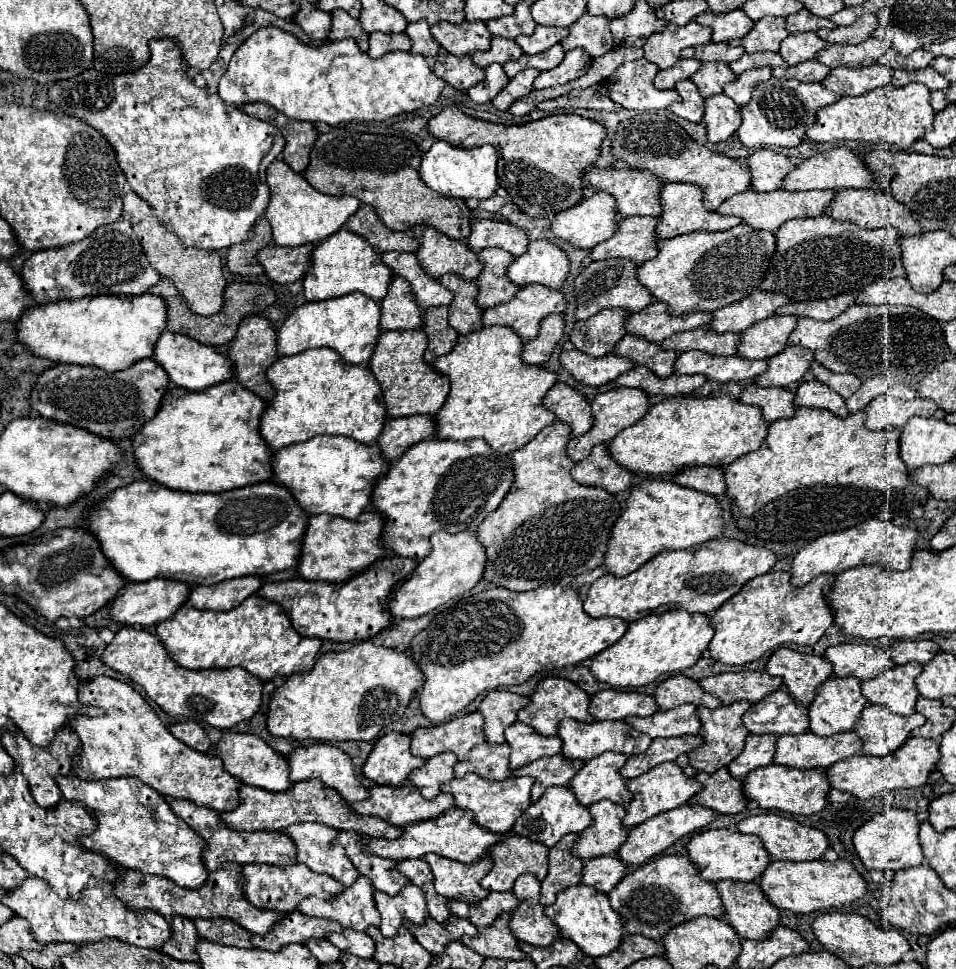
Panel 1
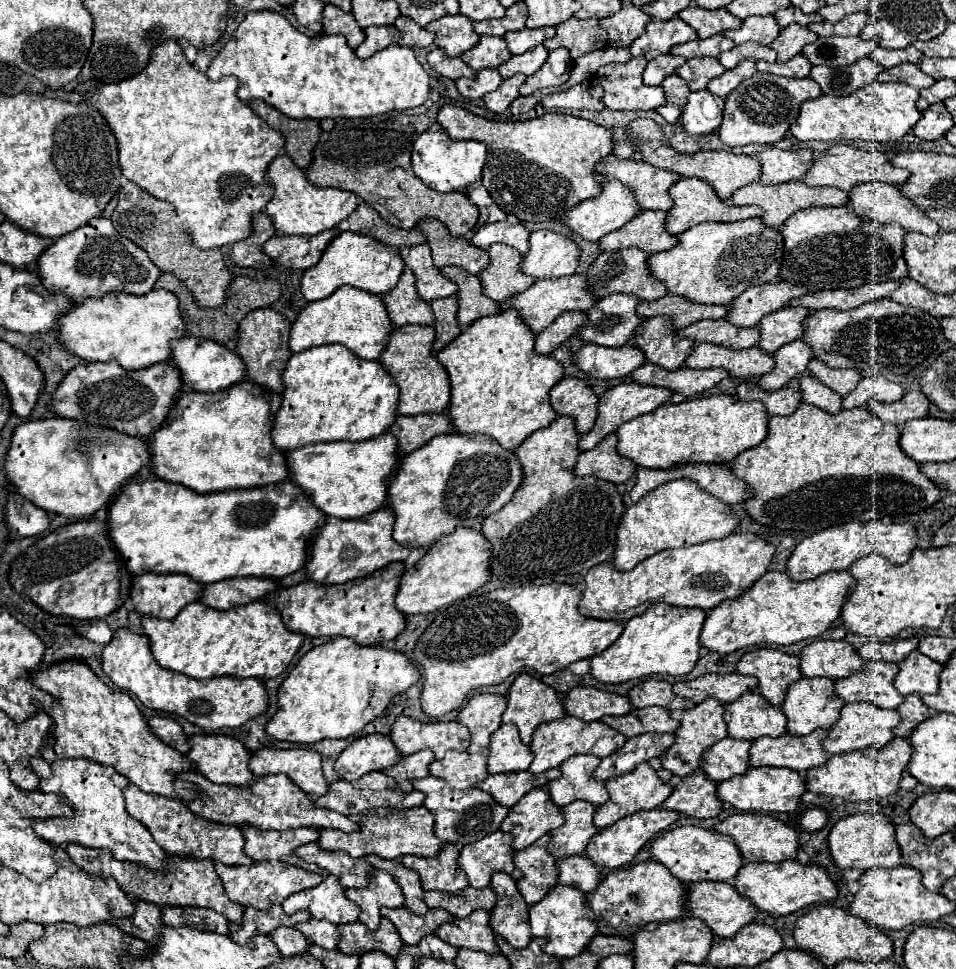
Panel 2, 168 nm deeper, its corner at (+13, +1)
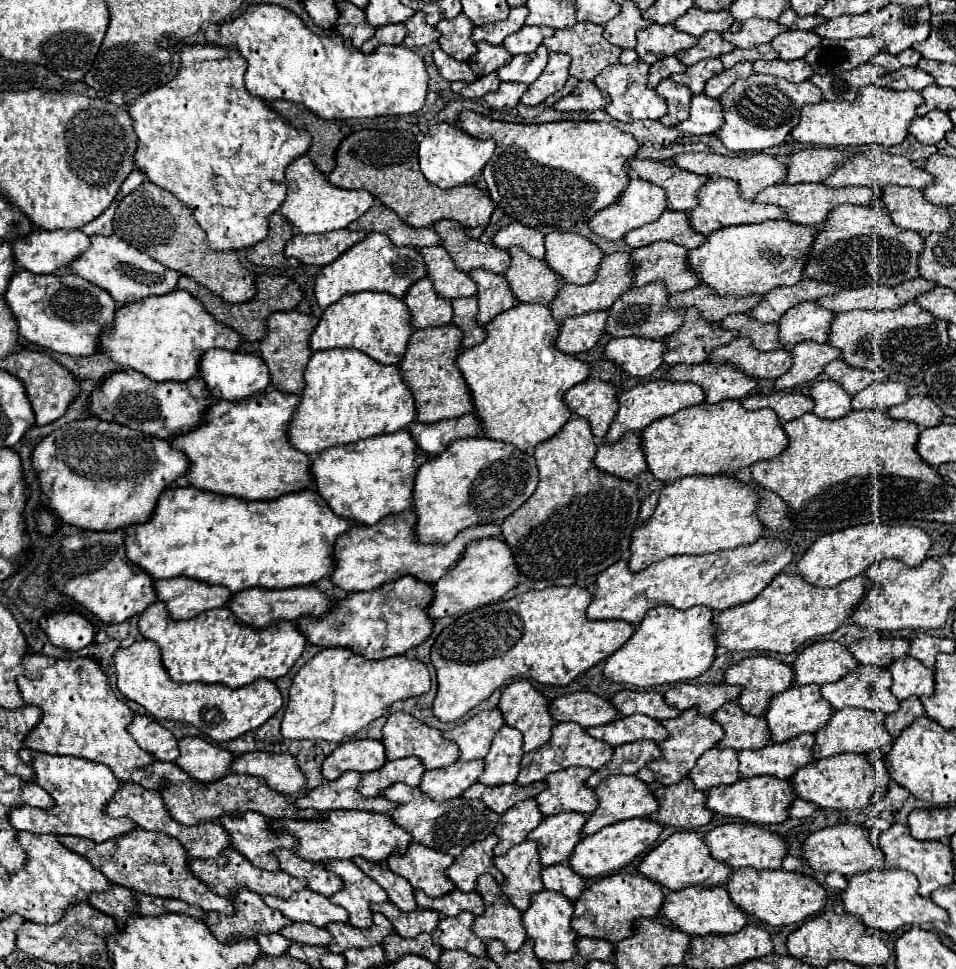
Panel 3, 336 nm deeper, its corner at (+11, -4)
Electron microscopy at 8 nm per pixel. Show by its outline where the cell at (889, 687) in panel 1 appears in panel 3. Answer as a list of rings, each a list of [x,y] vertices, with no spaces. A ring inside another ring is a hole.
[[[859,665],[851,675],[837,683],[821,687],[821,695],[831,703],[833,709],[873,709],[889,715],[899,709],[899,699],[891,693],[889,669],[877,665]]]

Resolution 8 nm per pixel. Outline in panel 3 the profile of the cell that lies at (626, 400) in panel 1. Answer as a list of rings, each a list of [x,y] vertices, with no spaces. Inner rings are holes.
[[[663,379],[641,383],[641,385],[625,391],[625,393],[621,393],[617,397],[619,411],[617,411],[607,435],[603,437],[603,443],[615,443],[627,431],[643,431],[655,419],[673,415],[679,409],[697,405],[701,401],[703,401],[703,389],[699,385],[695,385],[695,383],[671,383],[671,381],[663,381]]]

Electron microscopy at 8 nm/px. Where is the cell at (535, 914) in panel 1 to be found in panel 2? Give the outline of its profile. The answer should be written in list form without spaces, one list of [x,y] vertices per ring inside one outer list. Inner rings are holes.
[[[495,872],[489,884],[497,896],[493,910],[489,912],[491,930],[503,936],[513,948],[525,948],[531,940],[527,904],[517,892],[515,880],[505,872]]]

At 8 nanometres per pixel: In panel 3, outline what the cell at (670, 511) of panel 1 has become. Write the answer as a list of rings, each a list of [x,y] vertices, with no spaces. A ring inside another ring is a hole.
[[[695,475],[677,479],[661,489],[659,503],[655,507],[655,513],[637,525],[637,529],[631,535],[631,557],[629,557],[629,569],[631,571],[643,571],[651,563],[671,557],[671,555],[705,555],[715,553],[723,549],[731,549],[737,545],[747,545],[757,541],[763,535],[763,525],[759,523],[755,515],[757,505],[757,493],[753,485],[741,483],[729,475]]]

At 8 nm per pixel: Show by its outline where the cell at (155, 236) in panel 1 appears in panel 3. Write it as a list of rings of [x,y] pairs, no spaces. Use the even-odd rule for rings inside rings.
[[[145,181],[129,193],[117,207],[113,219],[115,235],[147,253],[151,259],[159,261],[167,269],[191,277],[213,295],[227,303],[243,303],[255,295],[253,273],[249,273],[239,261],[235,251],[211,251],[207,247],[207,237],[199,223],[193,219],[191,209],[187,209],[171,193],[163,193],[157,185]]]

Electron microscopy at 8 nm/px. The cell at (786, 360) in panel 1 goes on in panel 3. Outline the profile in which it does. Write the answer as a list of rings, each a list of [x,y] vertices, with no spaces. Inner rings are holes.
[[[805,341],[795,345],[791,349],[791,355],[793,355],[793,365],[785,375],[775,379],[775,391],[783,391],[805,381],[813,381],[823,371],[825,363],[831,363],[833,359],[839,357],[839,349],[833,349],[827,343],[819,345]]]

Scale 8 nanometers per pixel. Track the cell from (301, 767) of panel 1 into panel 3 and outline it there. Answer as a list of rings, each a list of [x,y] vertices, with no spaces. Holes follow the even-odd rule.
[[[263,751],[243,753],[233,761],[231,769],[235,773],[263,777],[267,785],[285,795],[299,793],[307,787],[307,777],[297,767],[297,761],[291,753],[281,753],[281,755],[263,753]]]

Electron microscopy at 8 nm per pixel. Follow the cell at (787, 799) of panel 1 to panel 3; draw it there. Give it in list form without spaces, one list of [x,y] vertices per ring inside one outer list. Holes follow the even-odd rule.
[[[759,775],[751,779],[739,779],[737,783],[725,787],[713,787],[707,795],[707,809],[727,817],[739,817],[759,825],[783,823],[789,817],[789,807],[795,799],[795,789],[787,779],[775,779],[771,775]]]

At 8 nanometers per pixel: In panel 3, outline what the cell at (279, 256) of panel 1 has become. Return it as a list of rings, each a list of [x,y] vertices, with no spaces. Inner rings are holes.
[[[339,229],[323,235],[295,235],[287,241],[285,255],[295,257],[305,265],[325,267],[363,237],[365,237],[363,231],[349,229]]]

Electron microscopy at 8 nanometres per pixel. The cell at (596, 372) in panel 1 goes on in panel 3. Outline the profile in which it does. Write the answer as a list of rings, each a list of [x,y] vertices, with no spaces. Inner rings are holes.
[[[619,337],[611,339],[603,355],[613,365],[627,371],[631,377],[647,377],[663,365],[661,341],[639,339],[639,337]]]

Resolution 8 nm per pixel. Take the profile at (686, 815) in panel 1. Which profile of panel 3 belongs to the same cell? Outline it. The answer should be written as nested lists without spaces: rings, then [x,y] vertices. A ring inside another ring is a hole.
[[[627,819],[627,821],[615,823],[615,825],[603,827],[595,835],[583,837],[583,841],[575,847],[575,853],[569,859],[569,863],[575,873],[579,873],[587,879],[613,875],[619,869],[623,869],[625,865],[629,865],[637,855],[641,855],[643,851],[653,847],[653,843],[661,835],[661,831],[663,831],[663,825],[659,825],[651,819]]]

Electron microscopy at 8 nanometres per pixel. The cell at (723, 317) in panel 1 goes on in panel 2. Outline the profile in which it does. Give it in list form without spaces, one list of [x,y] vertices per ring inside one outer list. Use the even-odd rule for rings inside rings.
[[[785,280],[753,286],[733,300],[727,318],[735,326],[757,326],[763,316],[787,306],[789,300],[803,296],[805,292],[807,288],[789,284]]]

